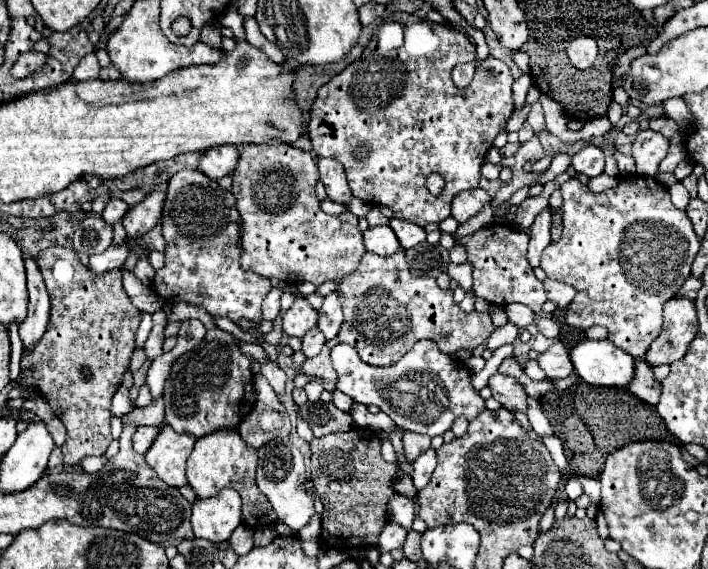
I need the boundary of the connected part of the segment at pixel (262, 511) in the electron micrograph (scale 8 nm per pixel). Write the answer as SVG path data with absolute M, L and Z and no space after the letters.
M218 430L218 434L208 434L206 438L196 440L194 450L188 458L186 478L192 490L196 492L196 498L212 498L222 488L234 488L242 498L244 526L256 530L256 528L264 528L272 524L270 502L266 502L266 496L258 490L256 480L254 480L256 464L258 464L256 450L248 448L236 430Z

